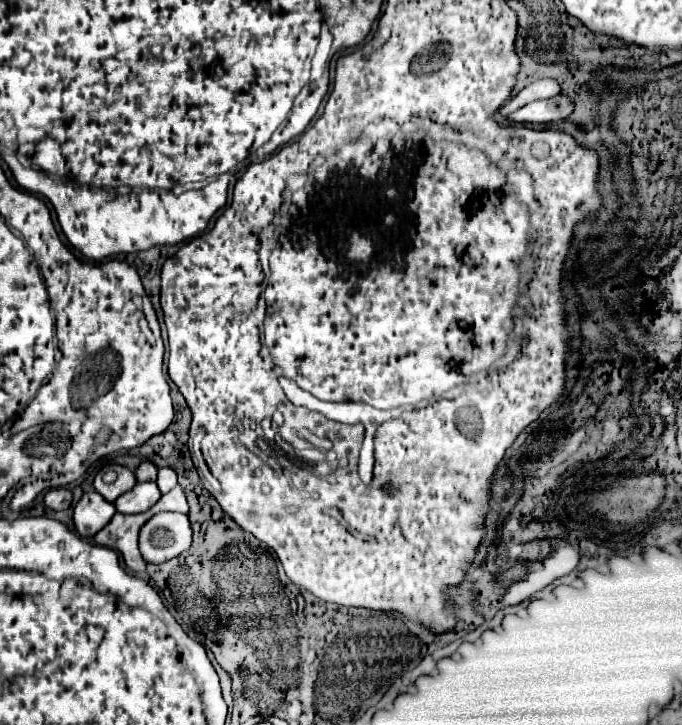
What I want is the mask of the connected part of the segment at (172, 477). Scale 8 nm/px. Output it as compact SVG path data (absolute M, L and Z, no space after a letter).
M159 468L157 486L159 486L161 494L167 494L175 484L177 484L177 474L171 468Z

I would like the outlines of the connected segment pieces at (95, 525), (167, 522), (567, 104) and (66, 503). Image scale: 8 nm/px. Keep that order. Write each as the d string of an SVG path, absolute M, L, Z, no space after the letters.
M83 494L81 500L75 504L73 510L73 522L75 530L83 538L95 536L115 514L115 506L107 502L101 494Z
M161 512L149 518L139 532L139 552L147 564L163 564L179 556L191 544L187 514Z
M559 94L549 100L537 100L507 116L511 124L553 124L573 112L571 98Z
M55 488L45 494L45 506L51 510L67 510L71 506L71 492L65 488Z

